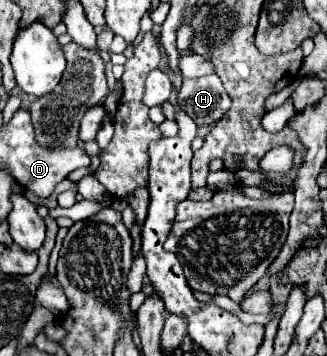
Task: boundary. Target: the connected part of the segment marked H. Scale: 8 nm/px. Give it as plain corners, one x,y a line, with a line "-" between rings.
217,75
199,79
183,79
179,91
179,105
199,125
213,127
231,107
231,99

